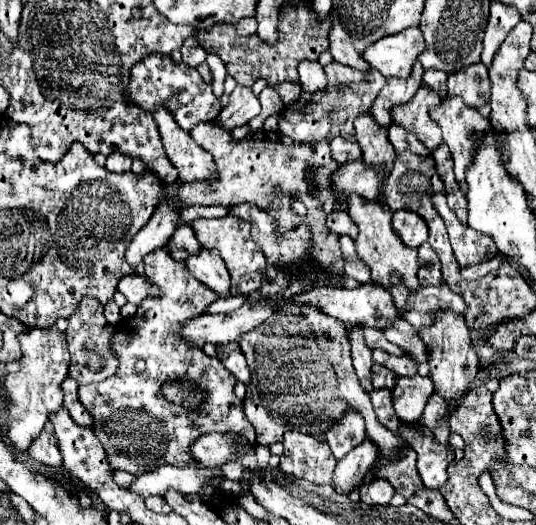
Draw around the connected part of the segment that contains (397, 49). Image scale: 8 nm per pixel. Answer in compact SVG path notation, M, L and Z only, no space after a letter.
M416 26L380 38L376 44L366 48L364 60L368 60L368 64L380 70L386 78L406 78L410 76L418 56L424 52L424 46L422 30Z

